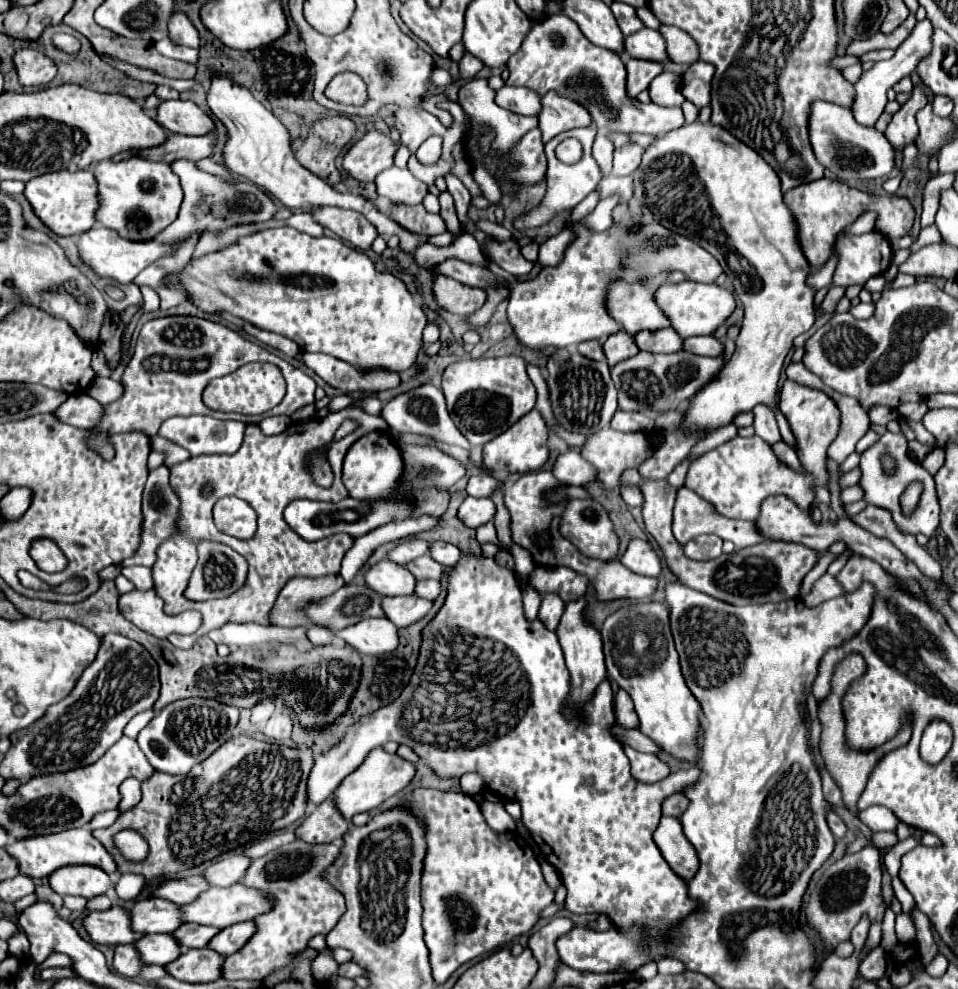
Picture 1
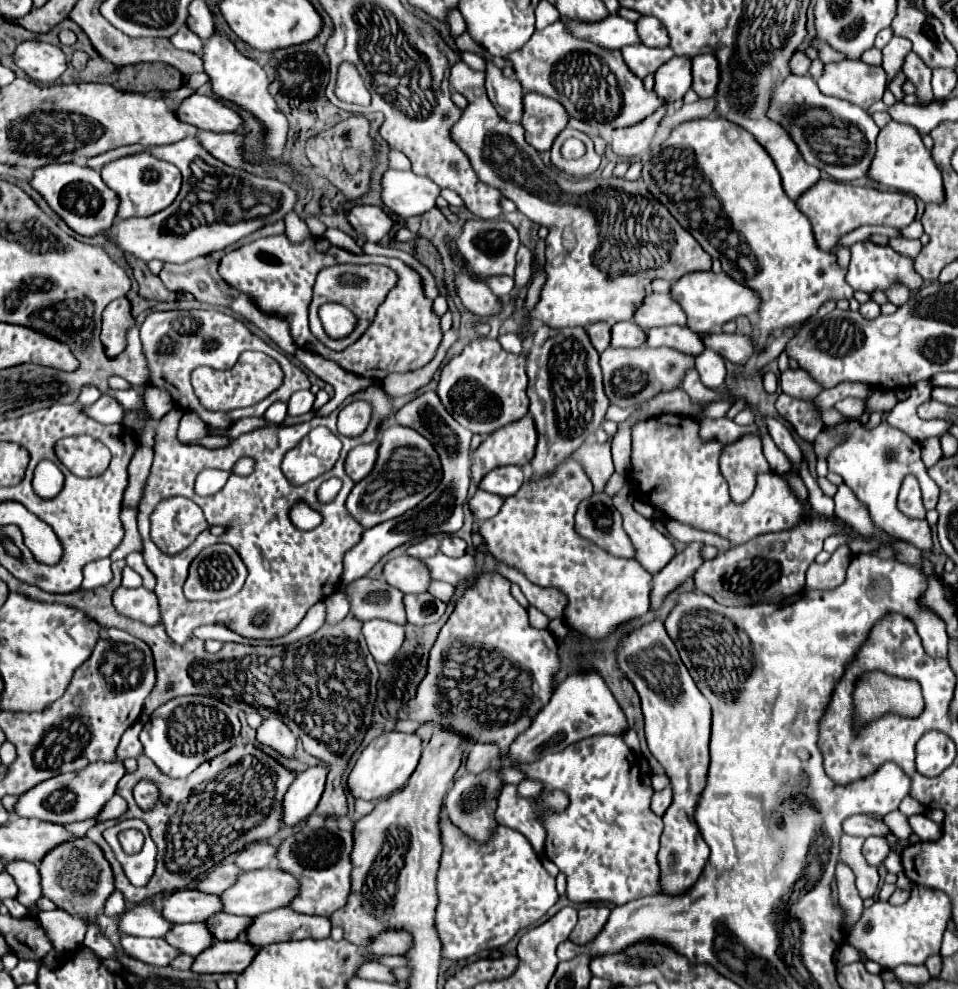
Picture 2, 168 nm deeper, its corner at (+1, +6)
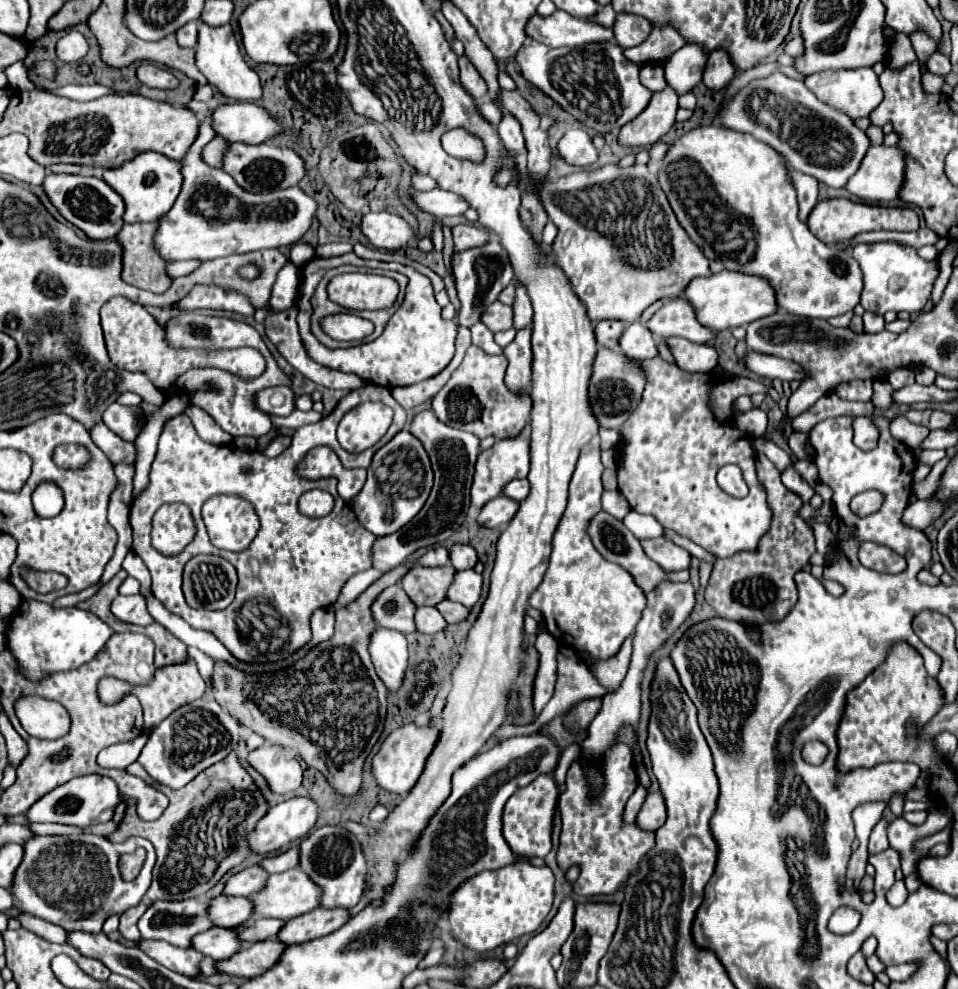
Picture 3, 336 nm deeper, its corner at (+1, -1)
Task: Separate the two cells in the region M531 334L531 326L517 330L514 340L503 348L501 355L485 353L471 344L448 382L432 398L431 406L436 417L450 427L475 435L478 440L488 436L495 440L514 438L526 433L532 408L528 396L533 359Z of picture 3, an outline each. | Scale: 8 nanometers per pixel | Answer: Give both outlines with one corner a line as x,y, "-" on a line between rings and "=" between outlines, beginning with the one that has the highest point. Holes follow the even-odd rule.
531,326
519,329
514,340
503,348
503,354
508,359
505,383
507,390
515,394
531,393
531,334
=
471,344
448,382
432,398
434,414
442,423
471,433
478,440
488,436
495,440
514,438
526,433
532,401
527,394
515,394
507,390
505,383
507,368
508,359
504,354
491,355
477,345

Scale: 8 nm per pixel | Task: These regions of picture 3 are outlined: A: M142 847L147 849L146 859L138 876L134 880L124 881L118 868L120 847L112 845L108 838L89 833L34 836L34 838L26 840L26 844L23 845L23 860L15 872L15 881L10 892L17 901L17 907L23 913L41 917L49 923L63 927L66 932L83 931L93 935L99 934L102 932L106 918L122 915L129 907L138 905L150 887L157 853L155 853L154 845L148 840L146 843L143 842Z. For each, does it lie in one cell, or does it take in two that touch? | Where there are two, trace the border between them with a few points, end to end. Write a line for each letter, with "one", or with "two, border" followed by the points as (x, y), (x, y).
A: one

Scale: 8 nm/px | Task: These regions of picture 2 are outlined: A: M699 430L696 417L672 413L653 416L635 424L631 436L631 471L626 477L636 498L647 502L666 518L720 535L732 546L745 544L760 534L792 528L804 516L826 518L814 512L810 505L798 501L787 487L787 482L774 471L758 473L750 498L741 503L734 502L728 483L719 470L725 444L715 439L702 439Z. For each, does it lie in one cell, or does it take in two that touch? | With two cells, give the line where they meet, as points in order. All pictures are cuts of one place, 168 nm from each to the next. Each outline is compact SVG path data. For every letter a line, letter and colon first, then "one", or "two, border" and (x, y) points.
A: one

